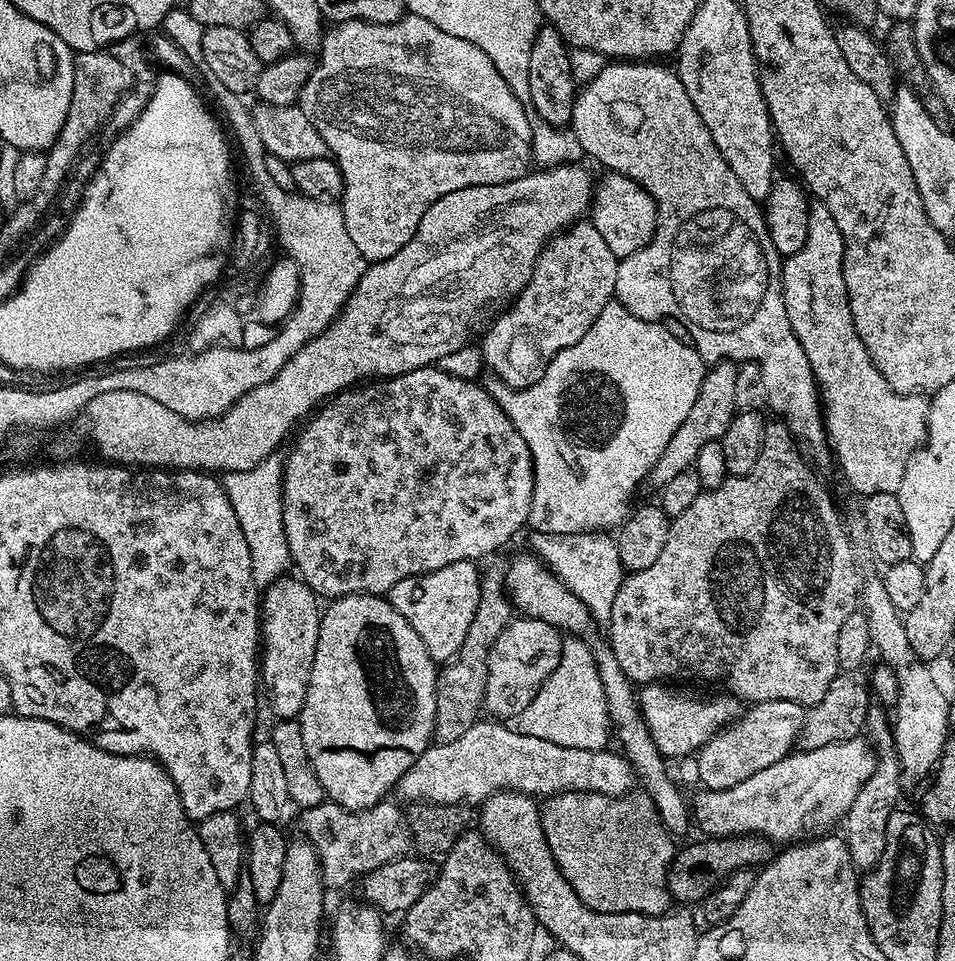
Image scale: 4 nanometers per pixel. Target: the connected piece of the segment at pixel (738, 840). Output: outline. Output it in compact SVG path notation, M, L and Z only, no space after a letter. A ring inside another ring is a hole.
M718 836L700 838L697 844L675 853L668 868L668 894L673 901L681 900L681 905L688 906L691 900L703 901L704 897L734 870L745 866L760 866L773 859L774 848L767 839L758 836Z

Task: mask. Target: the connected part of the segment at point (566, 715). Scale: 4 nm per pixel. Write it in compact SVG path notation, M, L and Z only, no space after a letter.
M568 638L561 643L560 661L556 668L595 668L592 676L576 674L562 676L560 680L548 680L552 688L543 684L538 694L534 694L534 702L528 708L528 734L534 738L546 738L546 742L554 742L567 748L595 748L604 750L609 747L610 721L608 707L602 690L600 675L596 669L596 658L593 649L583 644L583 639Z

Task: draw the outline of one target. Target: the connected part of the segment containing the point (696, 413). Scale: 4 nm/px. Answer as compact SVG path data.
M721 362L713 364L707 369L702 378L702 386L698 386L698 398L694 398L694 406L690 406L690 414L682 421L682 426L674 430L674 438L662 450L658 462L654 462L650 473L650 484L656 490L664 487L670 478L682 474L682 470L693 467L706 442L720 440L722 434L726 434L726 426L730 426L732 417L738 409L734 402L734 378L736 377L737 365L732 362Z

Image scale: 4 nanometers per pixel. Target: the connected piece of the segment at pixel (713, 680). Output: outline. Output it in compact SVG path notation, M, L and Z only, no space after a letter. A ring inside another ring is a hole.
M776 418L765 423L762 454L758 454L758 462L754 462L754 470L750 470L750 474L729 476L722 482L722 486L701 491L688 509L671 517L670 534L666 538L666 546L662 546L662 554L658 554L657 560L646 566L646 570L625 575L606 619L607 647L614 650L618 666L622 666L626 678L630 678L633 685L676 682L672 680L705 680L708 684L721 684L725 693L752 704L785 700L811 706L822 702L826 690L830 690L830 682L834 682L841 671L838 662L838 630L842 627L842 622L846 622L846 618L857 611L858 601L862 596L862 576L856 573L856 556L852 553L853 541L850 539L849 529L845 521L844 524L840 521L831 496L816 475L817 469L806 459L795 436L784 425L783 420Z

